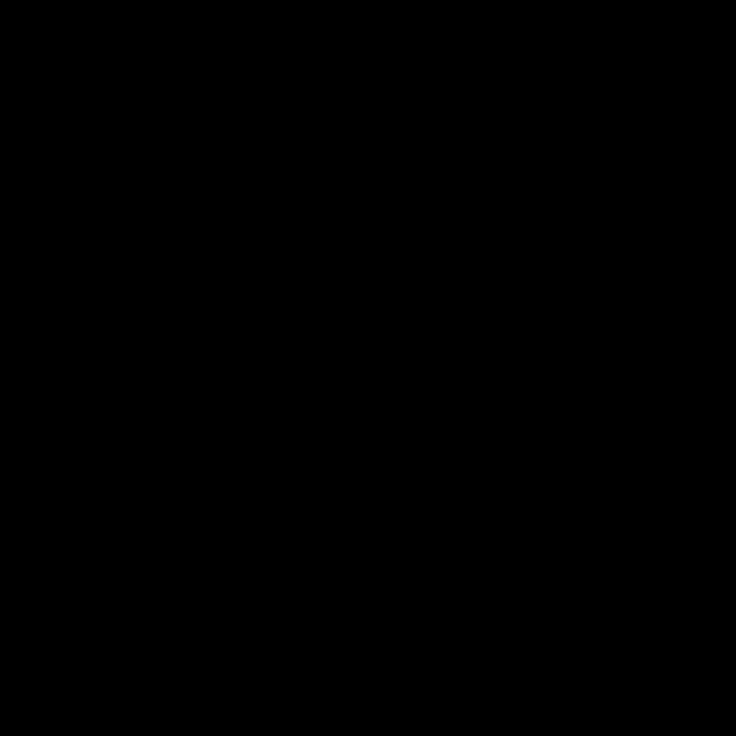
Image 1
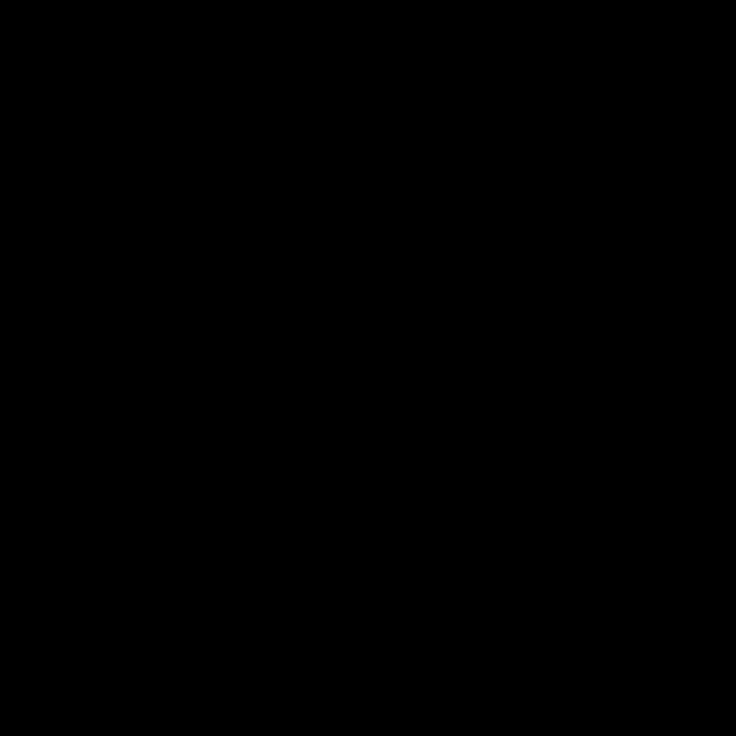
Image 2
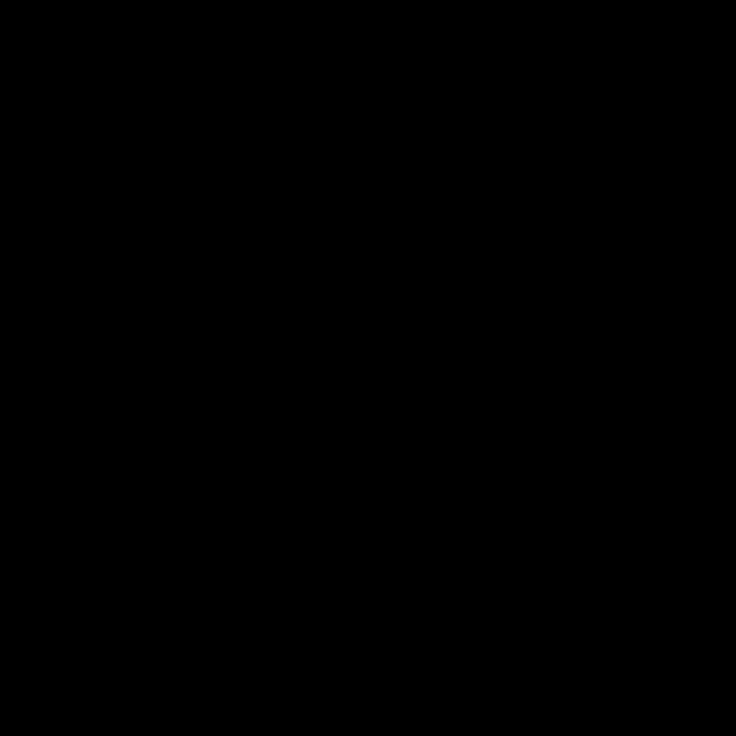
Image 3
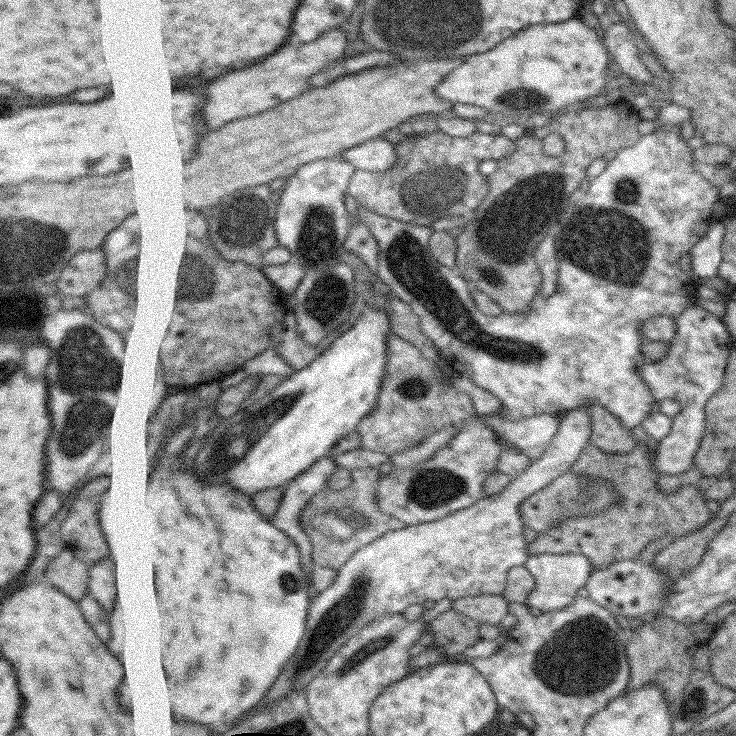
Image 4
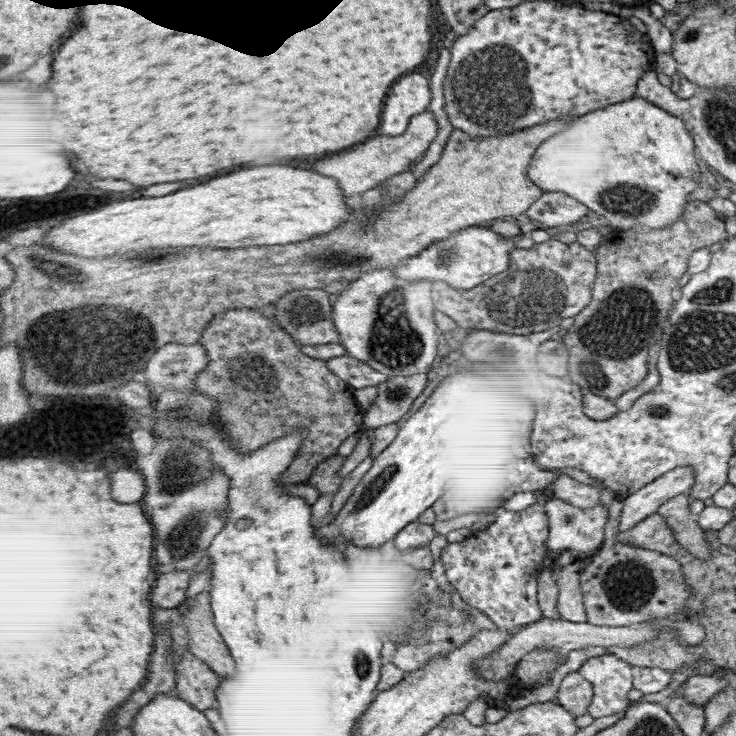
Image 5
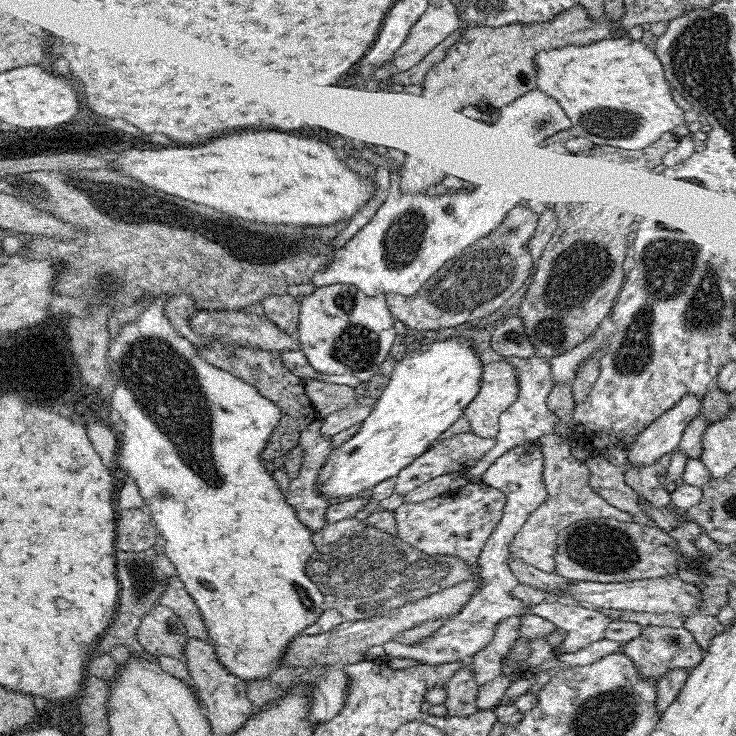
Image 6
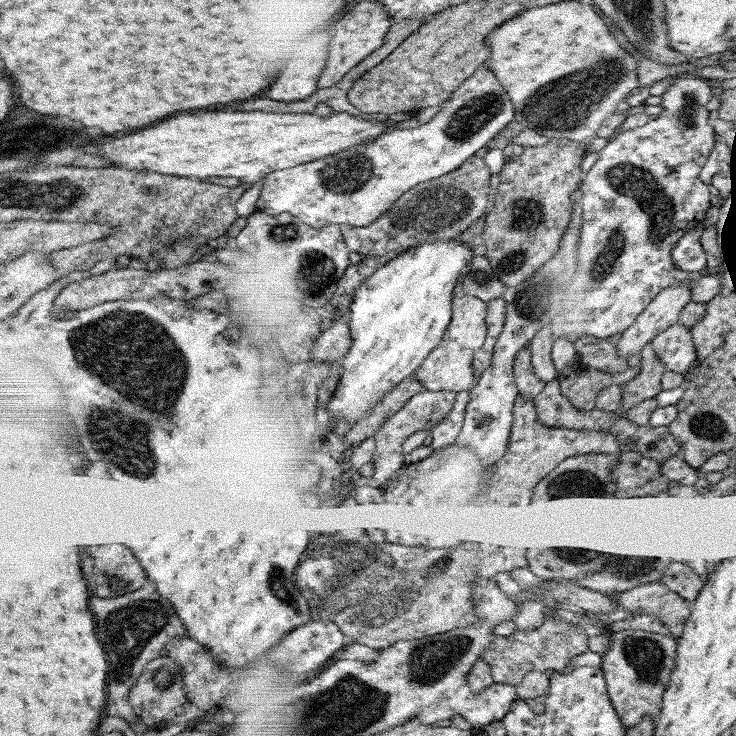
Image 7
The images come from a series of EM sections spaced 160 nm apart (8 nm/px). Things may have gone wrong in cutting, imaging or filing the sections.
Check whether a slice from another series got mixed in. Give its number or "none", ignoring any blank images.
none

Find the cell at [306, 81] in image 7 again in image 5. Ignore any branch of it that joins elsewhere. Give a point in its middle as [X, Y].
[411, 96]

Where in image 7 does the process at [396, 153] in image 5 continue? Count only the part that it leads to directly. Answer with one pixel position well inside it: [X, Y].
[361, 32]

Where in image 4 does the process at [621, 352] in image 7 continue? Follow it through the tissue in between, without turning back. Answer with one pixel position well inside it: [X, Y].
[457, 558]

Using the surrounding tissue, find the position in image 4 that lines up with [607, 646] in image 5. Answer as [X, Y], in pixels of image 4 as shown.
[558, 550]

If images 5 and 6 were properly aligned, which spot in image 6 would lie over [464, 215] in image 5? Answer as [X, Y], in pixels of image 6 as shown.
[420, 191]

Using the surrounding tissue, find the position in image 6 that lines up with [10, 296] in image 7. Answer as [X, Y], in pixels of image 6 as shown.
[54, 275]

